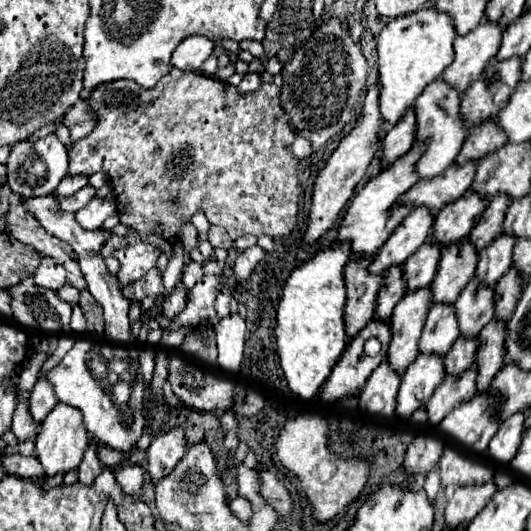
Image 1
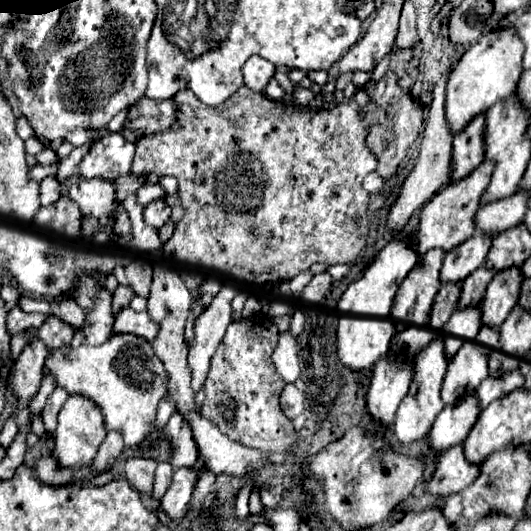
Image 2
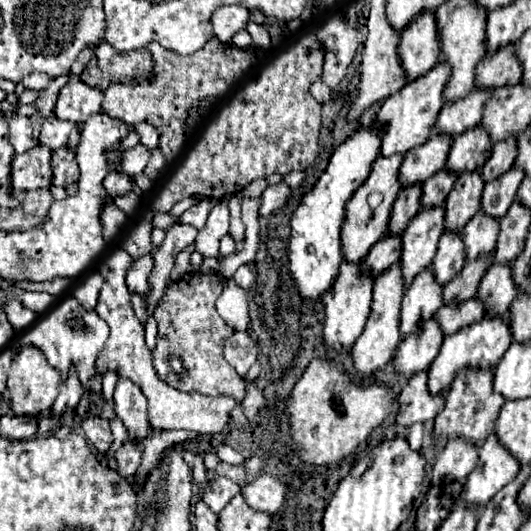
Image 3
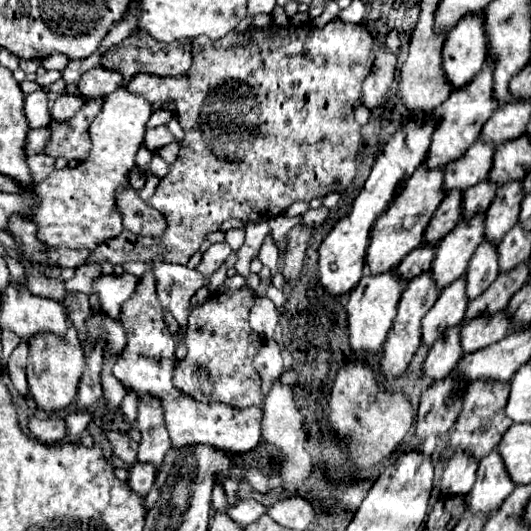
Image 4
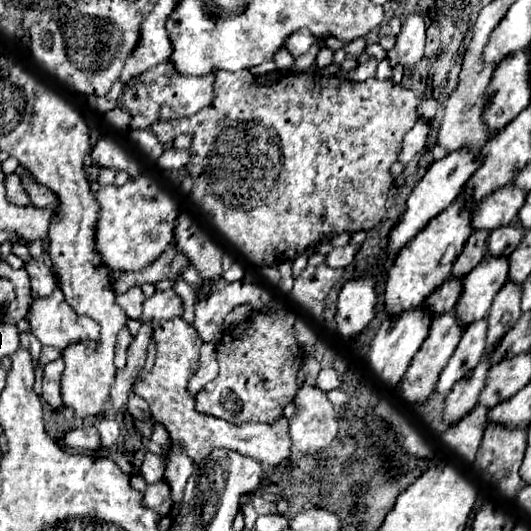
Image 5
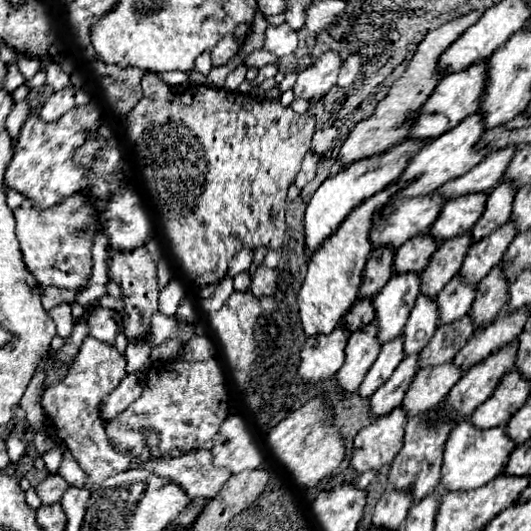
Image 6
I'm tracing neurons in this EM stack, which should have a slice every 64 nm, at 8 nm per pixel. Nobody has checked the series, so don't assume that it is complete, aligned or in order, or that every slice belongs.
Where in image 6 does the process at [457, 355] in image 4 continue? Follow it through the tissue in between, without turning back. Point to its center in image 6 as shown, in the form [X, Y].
[391, 394]

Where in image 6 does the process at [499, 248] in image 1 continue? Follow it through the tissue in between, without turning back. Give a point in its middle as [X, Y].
[486, 254]

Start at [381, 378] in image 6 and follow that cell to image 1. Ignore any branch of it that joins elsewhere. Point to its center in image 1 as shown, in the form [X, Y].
[424, 374]

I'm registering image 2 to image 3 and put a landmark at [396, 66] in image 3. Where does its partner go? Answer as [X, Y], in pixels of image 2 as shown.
[452, 156]

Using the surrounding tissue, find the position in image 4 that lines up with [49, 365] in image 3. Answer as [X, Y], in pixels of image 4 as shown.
[67, 362]

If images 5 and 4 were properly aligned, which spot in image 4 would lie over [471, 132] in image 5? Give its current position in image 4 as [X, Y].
[439, 77]

